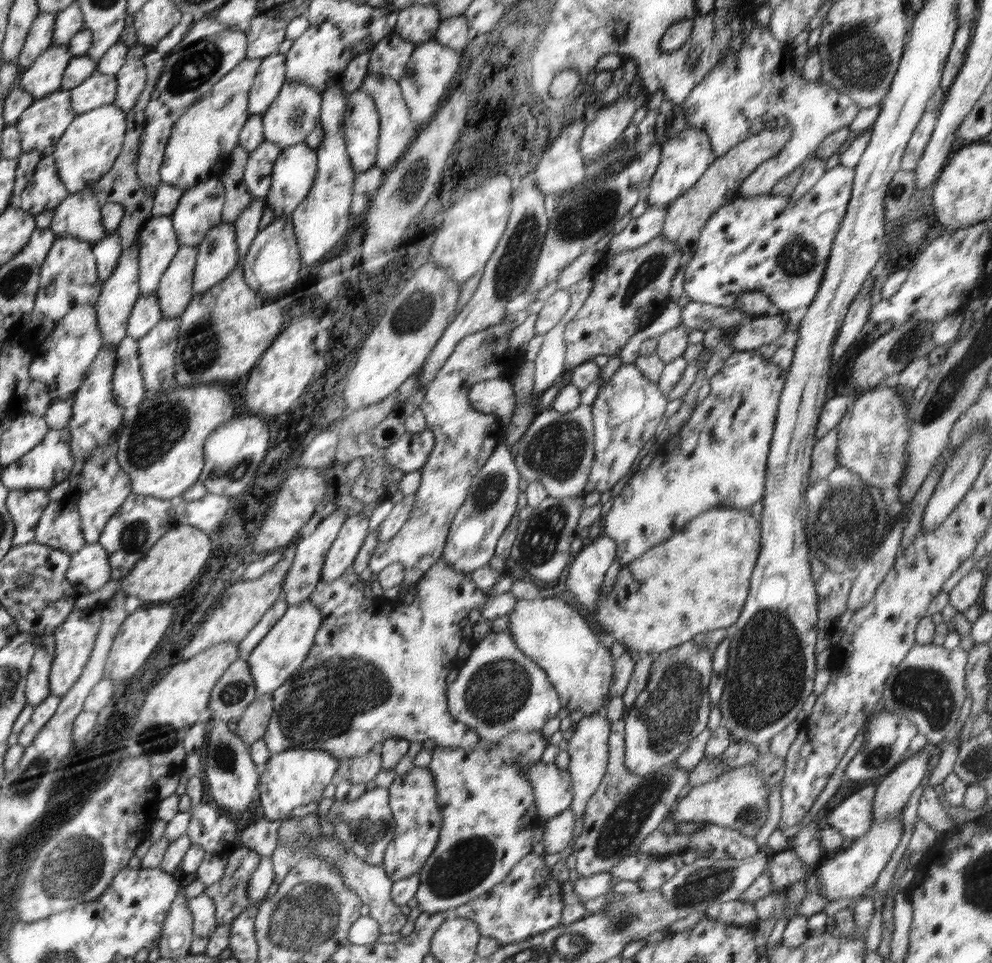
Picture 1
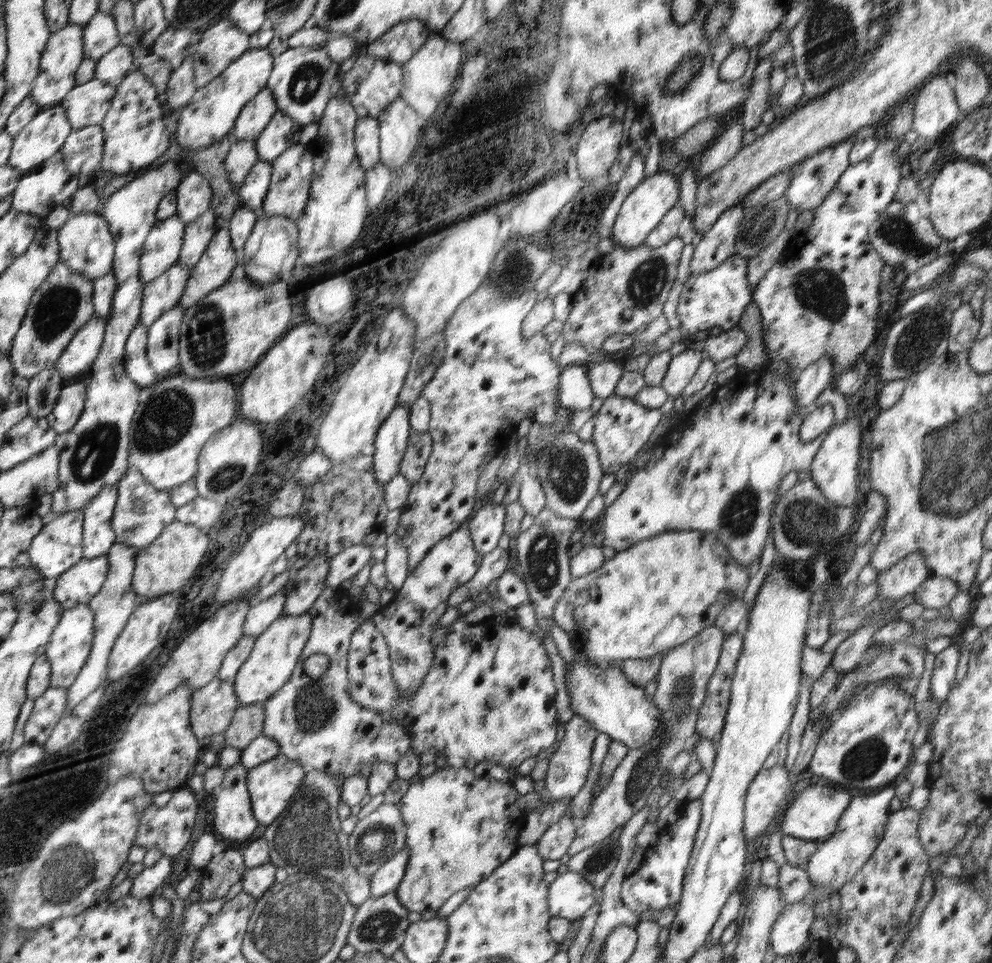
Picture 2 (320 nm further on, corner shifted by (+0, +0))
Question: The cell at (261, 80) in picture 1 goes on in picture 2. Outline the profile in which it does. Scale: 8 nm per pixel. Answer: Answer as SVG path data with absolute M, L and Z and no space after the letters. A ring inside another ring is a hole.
M269 88L261 90L244 105L235 120L234 130L231 132L234 141L257 139L276 111L276 101L272 91Z

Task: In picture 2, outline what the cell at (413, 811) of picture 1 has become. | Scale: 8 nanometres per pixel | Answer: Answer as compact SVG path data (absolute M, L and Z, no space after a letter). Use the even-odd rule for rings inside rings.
M404 844L398 855L390 858L371 877L370 897L378 898L396 891L406 874L406 868L408 868L408 847Z

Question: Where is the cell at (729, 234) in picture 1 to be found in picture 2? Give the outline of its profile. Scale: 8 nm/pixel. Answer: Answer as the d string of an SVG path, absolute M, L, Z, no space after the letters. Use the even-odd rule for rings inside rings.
M889 138L882 141L866 160L851 164L828 193L824 202L813 212L810 229L804 231L804 242L800 238L800 254L782 254L786 266L772 265L755 286L753 300L759 306L762 316L762 344L767 348L770 361L786 360L792 369L806 369L820 359L832 359L834 378L848 371L852 364L862 357L872 344L880 314L881 270L885 262L868 241L868 229L888 205L895 200L896 189L900 184L902 158L896 154L901 140Z

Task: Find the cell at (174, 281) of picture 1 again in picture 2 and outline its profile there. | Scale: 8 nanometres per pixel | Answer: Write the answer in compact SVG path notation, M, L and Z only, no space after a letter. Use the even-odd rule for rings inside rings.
M211 208L195 221L189 222L178 265L186 265L192 270L193 266L206 254L208 243L216 231L214 211Z

